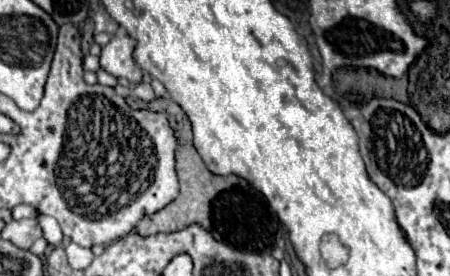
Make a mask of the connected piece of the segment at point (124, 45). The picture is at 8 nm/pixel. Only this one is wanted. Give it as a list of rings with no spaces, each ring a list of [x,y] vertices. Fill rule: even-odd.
[[[114,35],[108,45],[102,47],[100,65],[114,77],[126,77],[130,83],[140,83],[142,71],[132,59],[136,39],[130,35]]]

